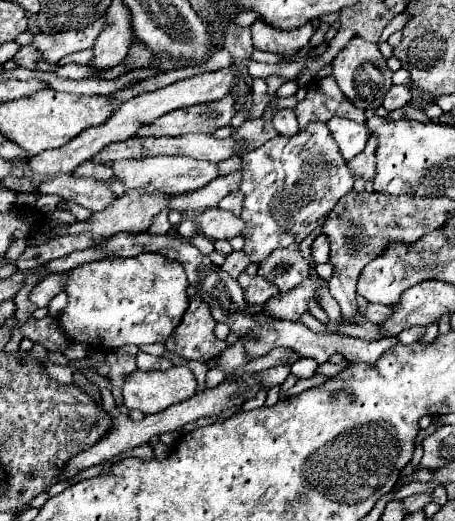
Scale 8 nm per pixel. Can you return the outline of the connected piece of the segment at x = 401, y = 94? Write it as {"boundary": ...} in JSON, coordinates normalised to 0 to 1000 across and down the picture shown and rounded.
{"boundary":[[[859,165],[859,173],[851,177],[846,184],[846,196],[842,196],[842,207],[851,215],[864,215],[864,211],[877,211],[886,207],[890,200],[903,196],[903,177],[890,169],[890,165]]]}

